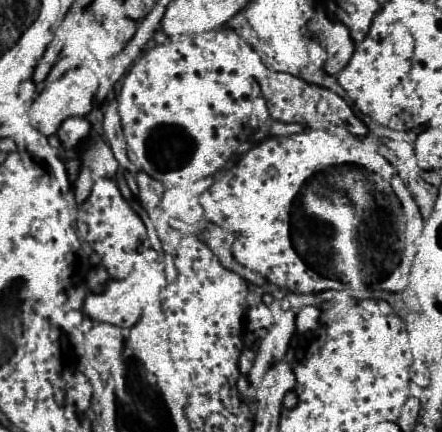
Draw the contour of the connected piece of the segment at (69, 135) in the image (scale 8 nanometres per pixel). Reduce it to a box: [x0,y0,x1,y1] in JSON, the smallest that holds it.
[57,117,89,155]

